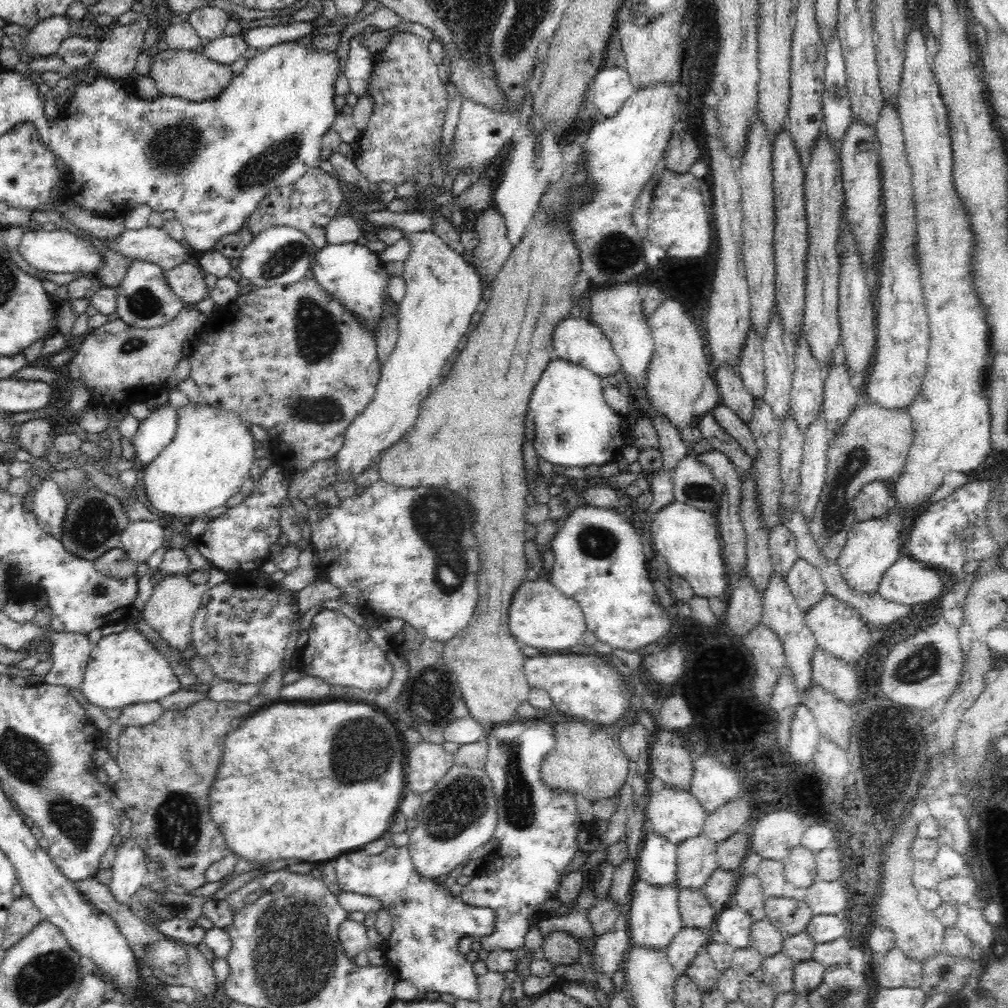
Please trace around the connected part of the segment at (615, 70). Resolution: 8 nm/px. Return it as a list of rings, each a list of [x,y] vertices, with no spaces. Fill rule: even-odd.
[[[621,67],[602,68],[594,75],[592,86],[589,86],[589,88],[592,88],[592,92],[594,92],[596,108],[604,116],[614,116],[620,110],[624,101],[634,92],[634,85],[630,82],[626,68]]]

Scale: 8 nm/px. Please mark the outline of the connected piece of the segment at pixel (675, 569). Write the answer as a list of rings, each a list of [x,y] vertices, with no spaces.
[[[674,501],[654,512],[650,523],[651,542],[666,571],[678,575],[692,586],[694,595],[728,601],[727,568],[722,558],[722,542],[716,517],[693,506]]]

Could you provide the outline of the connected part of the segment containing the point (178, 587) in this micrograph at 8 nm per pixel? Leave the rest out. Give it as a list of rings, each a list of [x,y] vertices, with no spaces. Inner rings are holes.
[[[188,572],[166,575],[154,586],[152,595],[140,614],[174,650],[182,652],[191,642],[192,622],[208,588],[212,586],[194,585],[188,579]]]

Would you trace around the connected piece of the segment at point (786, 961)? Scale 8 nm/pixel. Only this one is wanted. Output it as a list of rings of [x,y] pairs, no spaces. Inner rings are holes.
[[[780,951],[763,959],[758,974],[780,994],[793,990],[794,968],[795,963]]]

